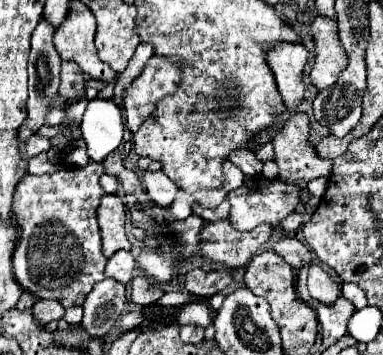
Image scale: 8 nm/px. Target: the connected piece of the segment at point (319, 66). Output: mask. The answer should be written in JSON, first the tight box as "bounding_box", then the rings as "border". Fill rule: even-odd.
{"bounding_box":[307,17,347,91],"border":[[[315,17],[307,25],[307,31],[315,41],[315,61],[313,61],[309,79],[321,91],[337,81],[339,73],[347,65],[347,57],[339,41],[335,23],[331,19]]]}

